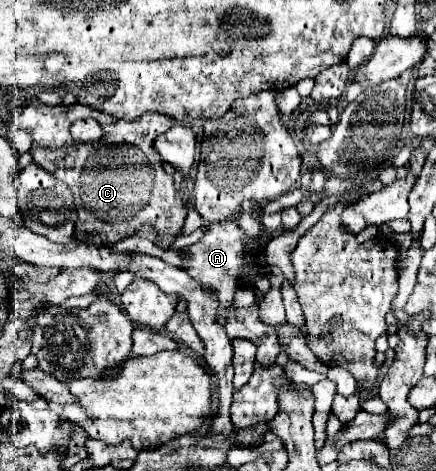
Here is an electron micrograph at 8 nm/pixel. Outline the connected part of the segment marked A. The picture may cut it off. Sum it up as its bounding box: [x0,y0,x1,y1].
[184,221,254,323]

